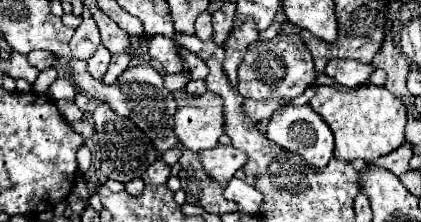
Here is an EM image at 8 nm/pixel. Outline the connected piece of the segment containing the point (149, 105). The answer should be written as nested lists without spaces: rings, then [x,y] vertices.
[[[72,59],[70,69],[72,69],[74,81],[80,91],[84,91],[86,95],[90,95],[98,101],[104,101],[104,103],[108,101],[108,105],[112,105],[114,113],[132,119],[138,125],[138,129],[142,129],[142,133],[148,135],[148,139],[152,141],[154,149],[160,155],[178,145],[178,137],[174,133],[176,101],[172,99],[172,93],[164,87],[164,77],[154,67],[150,67],[150,65],[128,67],[112,85],[104,85],[104,83],[96,81],[90,73],[86,73],[86,61]]]

